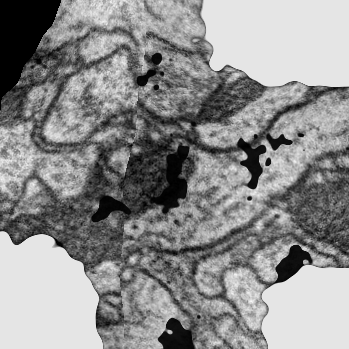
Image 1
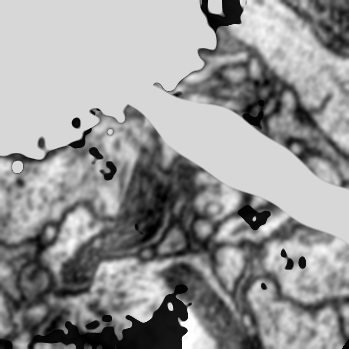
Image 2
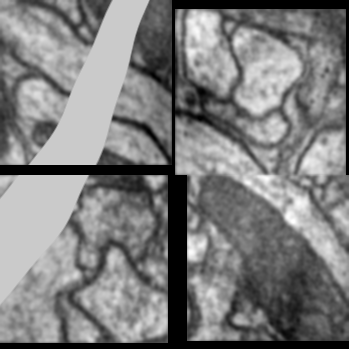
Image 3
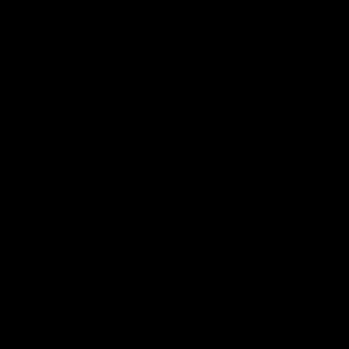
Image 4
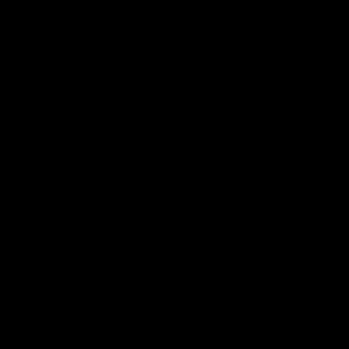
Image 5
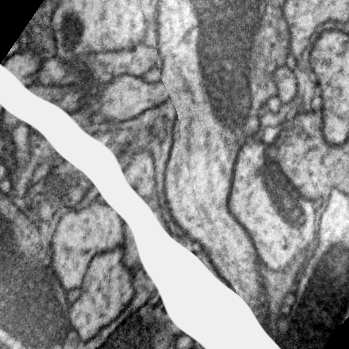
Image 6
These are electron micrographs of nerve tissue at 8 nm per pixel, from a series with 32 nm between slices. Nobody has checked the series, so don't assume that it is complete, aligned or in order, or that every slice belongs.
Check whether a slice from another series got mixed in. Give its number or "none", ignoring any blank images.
2

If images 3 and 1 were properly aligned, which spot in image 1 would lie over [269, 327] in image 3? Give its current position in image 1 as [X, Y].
[21, 211]

